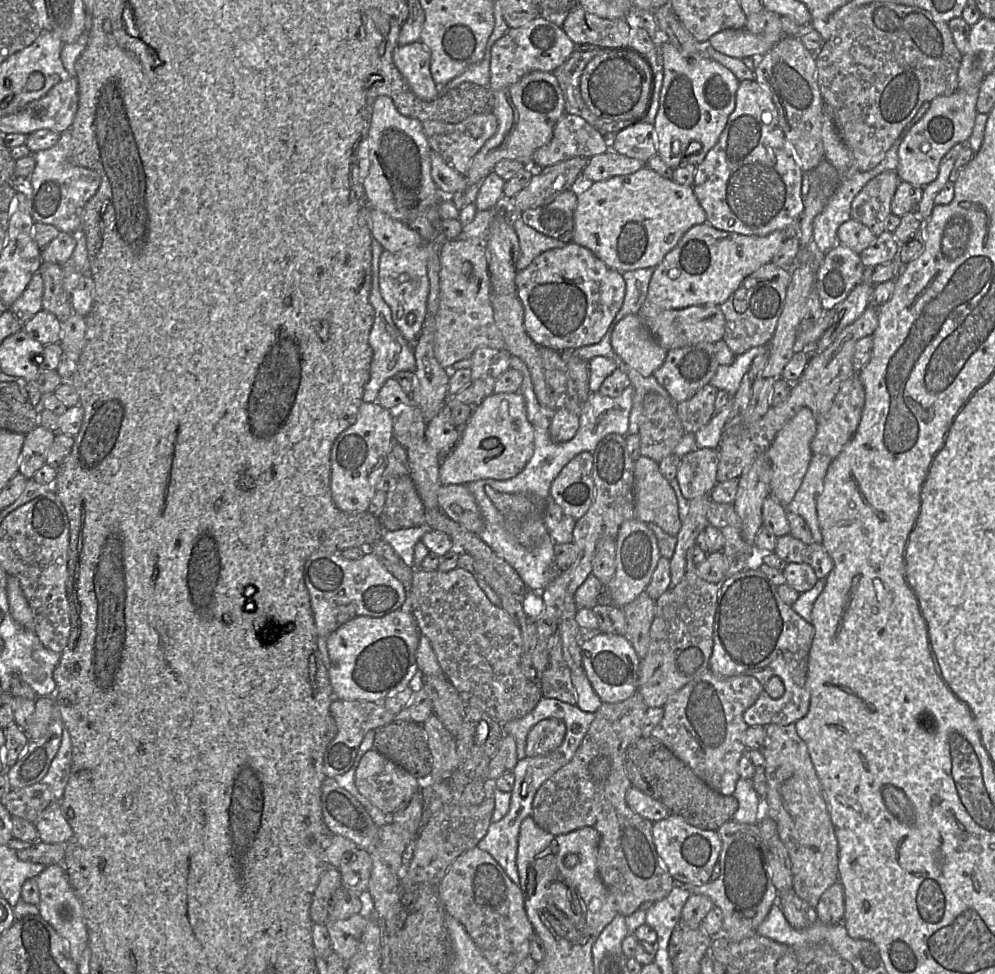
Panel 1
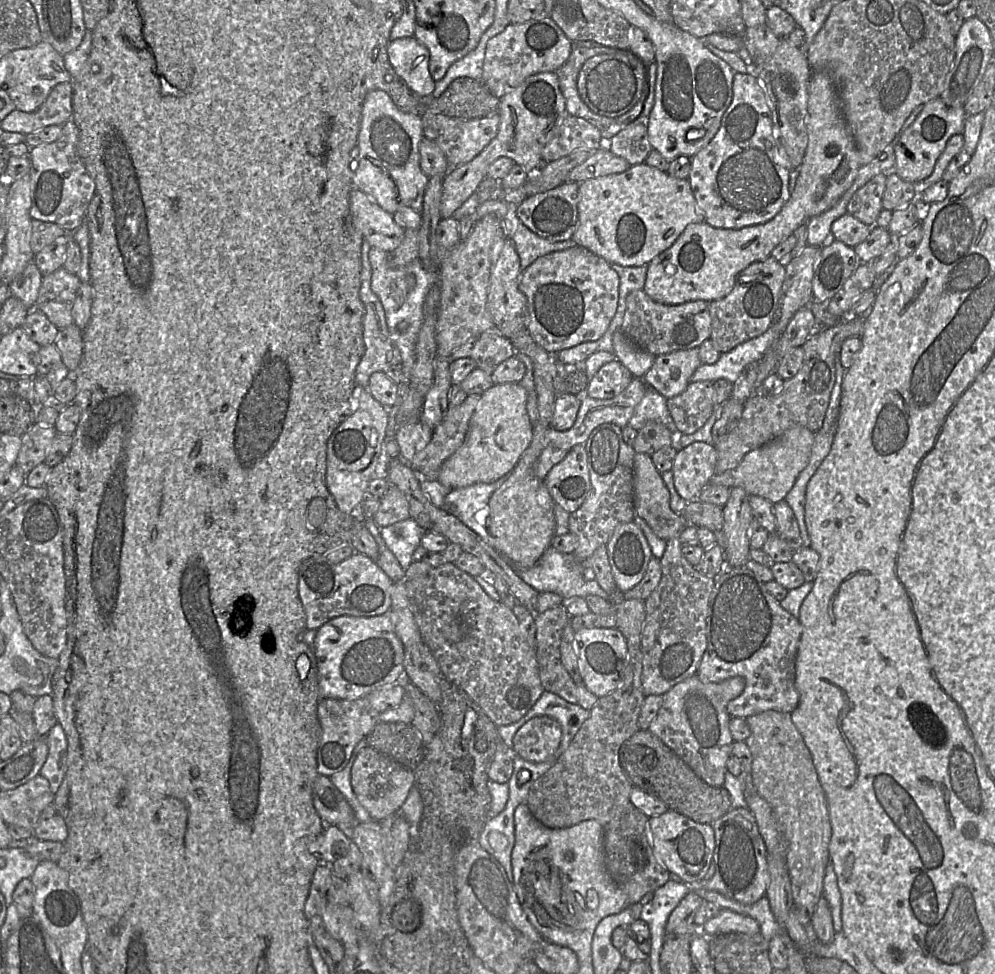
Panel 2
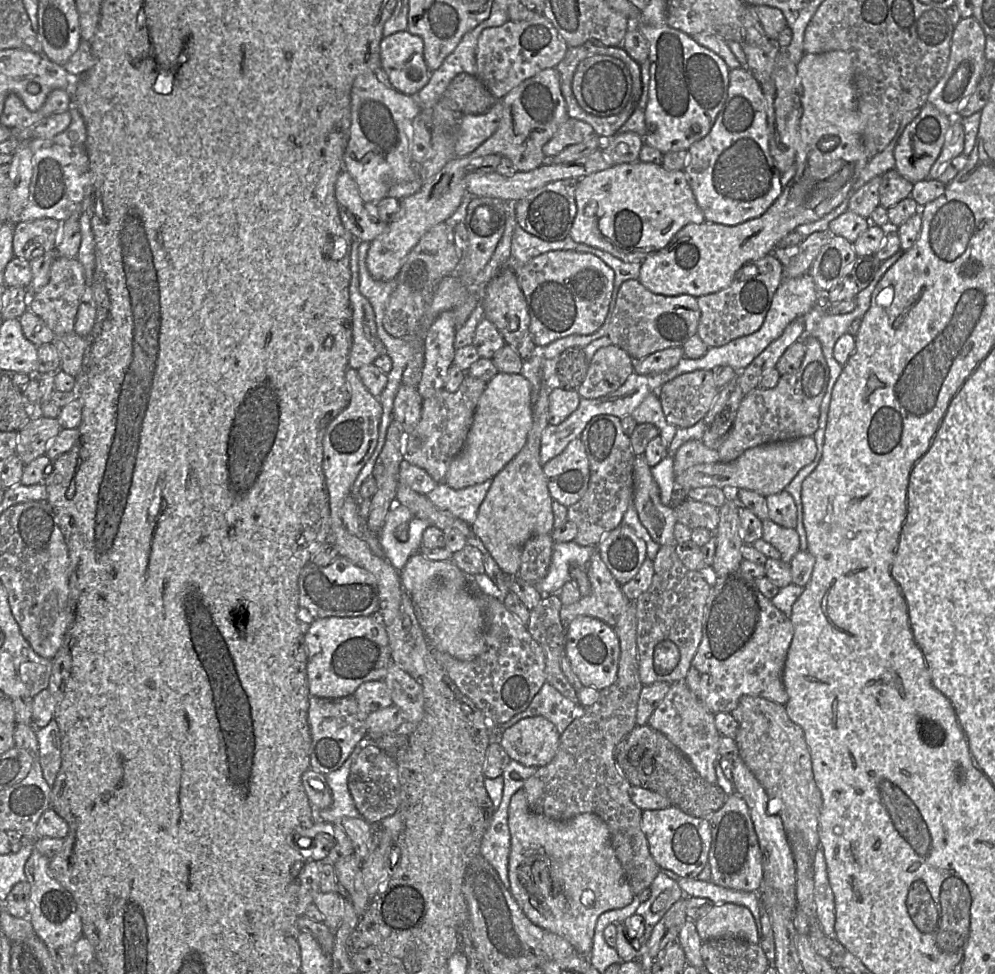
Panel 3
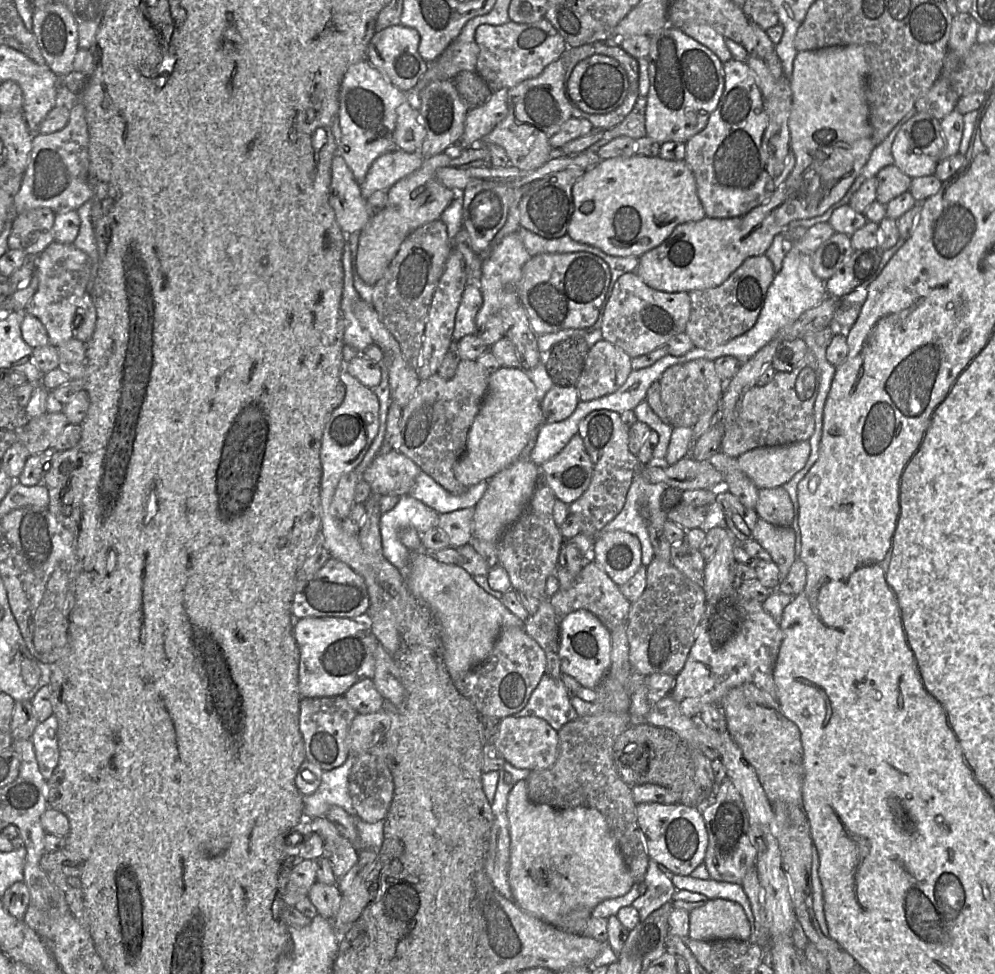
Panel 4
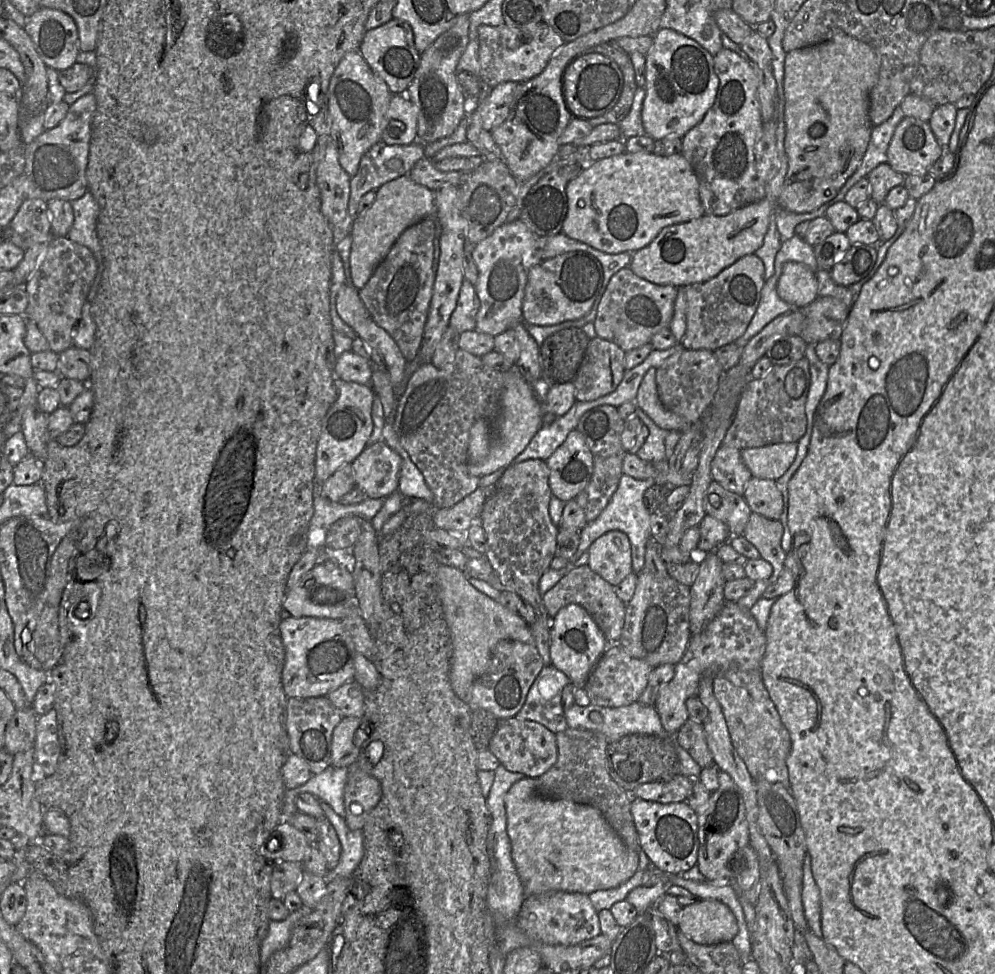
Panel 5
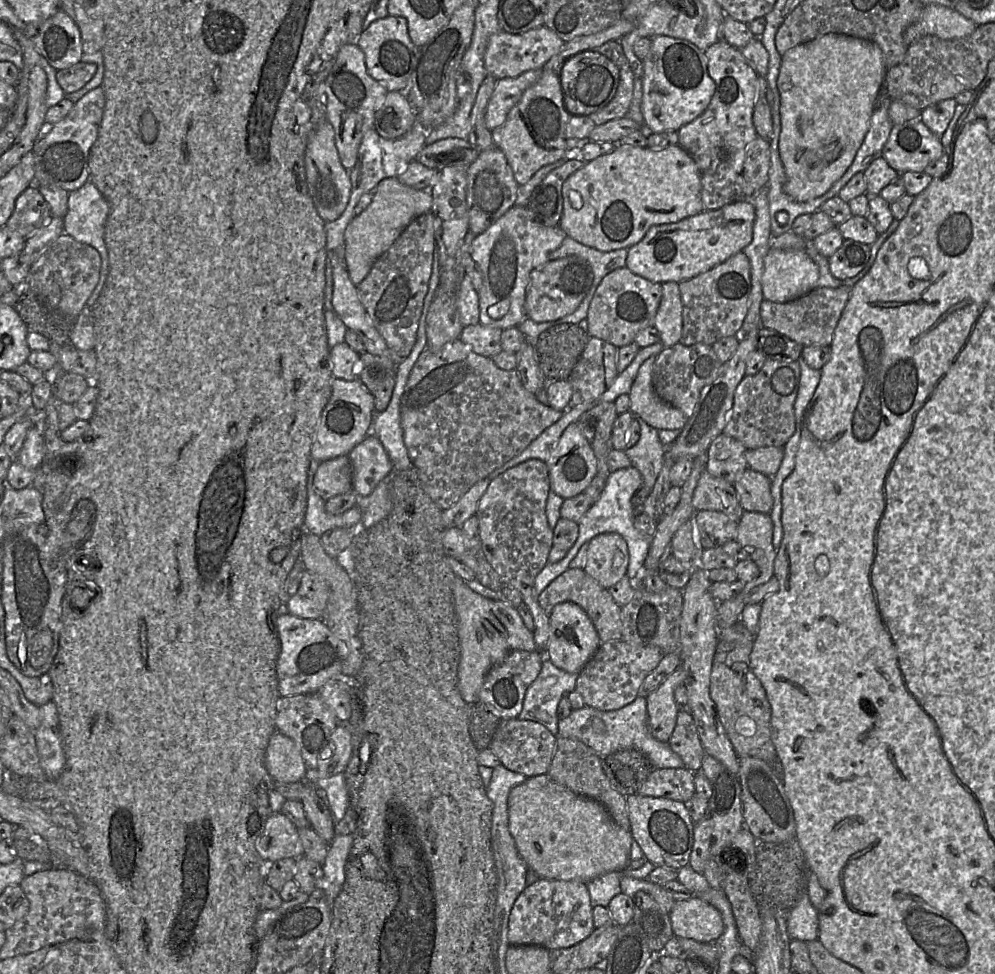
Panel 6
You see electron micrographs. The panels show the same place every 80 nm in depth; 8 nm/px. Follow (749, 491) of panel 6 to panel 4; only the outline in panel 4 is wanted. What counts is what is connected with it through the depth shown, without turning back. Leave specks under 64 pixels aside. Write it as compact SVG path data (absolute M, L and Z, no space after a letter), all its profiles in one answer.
M782 486L759 489L754 510L758 517L779 526L791 526L794 519L792 500Z

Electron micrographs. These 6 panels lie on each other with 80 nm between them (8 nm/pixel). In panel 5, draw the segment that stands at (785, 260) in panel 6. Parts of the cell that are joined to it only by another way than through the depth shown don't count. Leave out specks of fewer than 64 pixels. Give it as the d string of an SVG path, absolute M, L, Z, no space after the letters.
M785 263L777 284L777 293L792 306L804 307L810 304L818 297L815 272L802 263Z

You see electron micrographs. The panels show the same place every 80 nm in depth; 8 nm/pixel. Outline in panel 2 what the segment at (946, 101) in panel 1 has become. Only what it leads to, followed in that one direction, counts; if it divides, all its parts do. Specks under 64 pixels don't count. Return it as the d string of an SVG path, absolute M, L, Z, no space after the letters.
M939 97L924 104L924 108L914 122L899 138L894 147L894 172L905 181L918 185L931 175L934 165L942 154L947 141L955 134L963 134L967 115L963 106L951 107Z

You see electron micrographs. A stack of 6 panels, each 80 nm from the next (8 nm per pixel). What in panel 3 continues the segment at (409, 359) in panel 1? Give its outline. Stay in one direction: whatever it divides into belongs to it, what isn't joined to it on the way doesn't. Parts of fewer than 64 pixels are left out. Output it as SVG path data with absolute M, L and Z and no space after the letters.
M354 240L350 259L351 281L349 300L353 313L352 346L349 355L349 366L355 370L373 364L376 358L386 354L385 346L379 338L375 312L369 300L359 291L358 246Z

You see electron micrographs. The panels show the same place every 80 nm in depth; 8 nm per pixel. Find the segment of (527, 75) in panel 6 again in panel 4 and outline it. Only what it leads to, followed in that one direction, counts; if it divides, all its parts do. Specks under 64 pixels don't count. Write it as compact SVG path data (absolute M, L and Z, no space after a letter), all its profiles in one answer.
M507 88L491 93L489 99L481 106L470 108L465 120L461 147L470 147L482 142L508 114Z

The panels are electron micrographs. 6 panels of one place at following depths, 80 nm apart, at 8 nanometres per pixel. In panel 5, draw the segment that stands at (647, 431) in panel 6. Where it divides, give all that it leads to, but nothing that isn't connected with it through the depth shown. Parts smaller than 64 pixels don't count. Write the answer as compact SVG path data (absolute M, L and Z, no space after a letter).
M638 406L635 408L636 416L649 429L649 434L642 447L635 453L639 458L651 464L666 459L665 439L669 433L657 424Z

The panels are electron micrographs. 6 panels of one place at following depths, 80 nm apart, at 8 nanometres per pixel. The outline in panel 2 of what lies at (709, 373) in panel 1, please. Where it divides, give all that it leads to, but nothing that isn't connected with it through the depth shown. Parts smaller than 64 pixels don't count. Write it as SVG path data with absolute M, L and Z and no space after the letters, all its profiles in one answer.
M698 347L674 351L656 356L642 379L666 399L673 398L687 388L693 373L702 364Z

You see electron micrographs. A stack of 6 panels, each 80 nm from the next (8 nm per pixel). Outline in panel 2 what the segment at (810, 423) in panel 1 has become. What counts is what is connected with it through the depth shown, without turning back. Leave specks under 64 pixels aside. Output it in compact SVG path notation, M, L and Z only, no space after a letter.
M793 426L768 444L748 452L736 468L720 474L715 473L710 479L710 484L730 489L740 487L749 495L763 497L772 504L784 500L799 473L809 463L814 437L815 433L808 428Z

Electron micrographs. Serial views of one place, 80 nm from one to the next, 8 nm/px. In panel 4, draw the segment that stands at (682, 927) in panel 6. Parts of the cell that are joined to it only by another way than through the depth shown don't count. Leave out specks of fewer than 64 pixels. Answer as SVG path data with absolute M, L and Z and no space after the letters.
M713 899L689 912L689 938L707 942L714 940L748 941L751 926L743 908L736 902Z

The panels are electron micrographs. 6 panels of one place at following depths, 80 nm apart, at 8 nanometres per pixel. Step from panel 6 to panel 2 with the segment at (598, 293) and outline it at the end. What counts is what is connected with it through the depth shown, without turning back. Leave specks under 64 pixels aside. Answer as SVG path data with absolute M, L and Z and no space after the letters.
M644 290L627 295L626 310L620 329L640 349L654 356L699 347L711 334L709 302L696 300L683 304L661 304L651 299Z

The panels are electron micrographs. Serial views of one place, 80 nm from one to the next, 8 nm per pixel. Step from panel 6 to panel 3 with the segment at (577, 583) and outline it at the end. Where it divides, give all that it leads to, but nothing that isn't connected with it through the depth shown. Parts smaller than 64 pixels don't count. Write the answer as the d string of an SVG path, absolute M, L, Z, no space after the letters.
M596 549L587 562L586 575L591 585L590 595L574 604L563 605L560 610L565 631L578 616L596 618L614 627L626 607L633 602L622 593L621 585L612 576Z

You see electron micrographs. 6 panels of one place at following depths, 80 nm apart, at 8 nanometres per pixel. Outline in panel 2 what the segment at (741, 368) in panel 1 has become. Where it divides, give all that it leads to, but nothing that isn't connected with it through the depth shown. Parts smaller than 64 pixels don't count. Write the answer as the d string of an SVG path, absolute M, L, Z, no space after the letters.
M771 327L762 335L745 341L729 352L721 353L714 364L700 365L691 381L711 381L726 379L734 384L743 370L751 363L760 361L777 336Z

